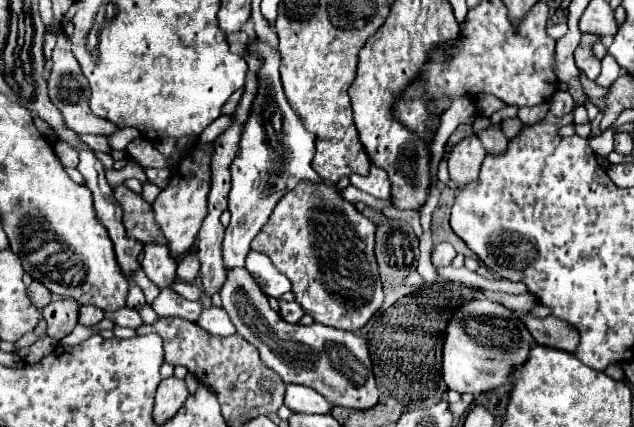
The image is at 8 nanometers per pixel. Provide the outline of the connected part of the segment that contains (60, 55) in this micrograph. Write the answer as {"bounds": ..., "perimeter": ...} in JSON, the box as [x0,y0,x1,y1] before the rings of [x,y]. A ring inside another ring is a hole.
{"bounds":[48,35,118,135],"perimeter":[[[58,35],[58,43],[54,47],[54,53],[52,53],[52,61],[54,61],[54,67],[52,67],[52,73],[48,77],[48,91],[50,91],[50,99],[52,103],[60,109],[66,125],[76,131],[76,133],[88,133],[88,135],[114,135],[118,131],[118,127],[106,119],[100,119],[96,117],[92,111],[90,111],[90,91],[88,91],[88,83],[86,83],[86,77],[82,75],[80,71],[80,65],[76,61],[76,57],[72,55],[70,51],[70,41],[66,39],[66,35]]]}

